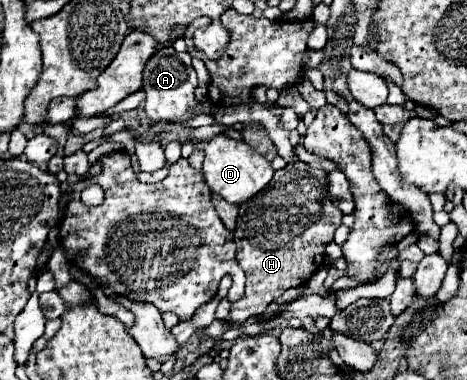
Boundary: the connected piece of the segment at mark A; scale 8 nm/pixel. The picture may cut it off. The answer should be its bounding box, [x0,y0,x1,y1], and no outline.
[144,46,198,120]

